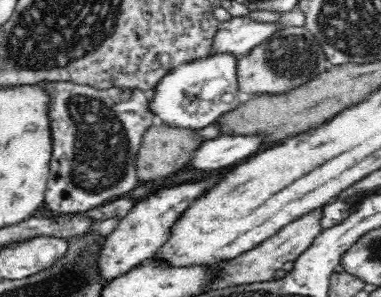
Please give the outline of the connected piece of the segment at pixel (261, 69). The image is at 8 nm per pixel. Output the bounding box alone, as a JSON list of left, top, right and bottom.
[236,26,329,95]

